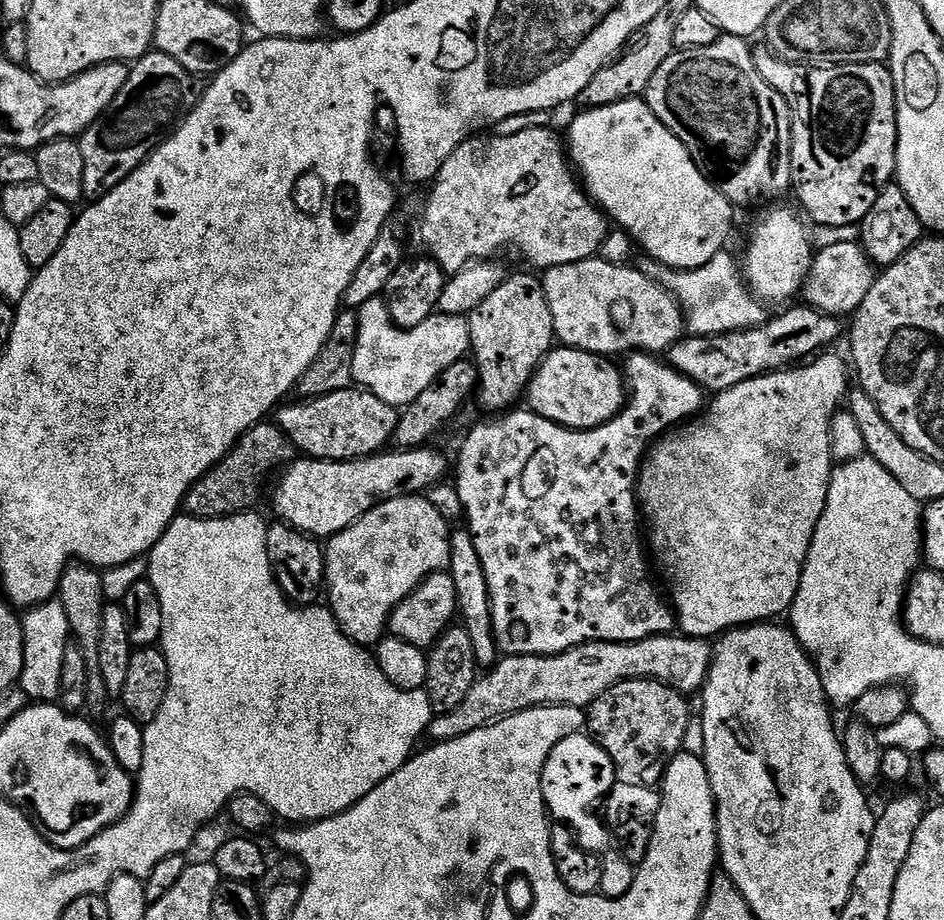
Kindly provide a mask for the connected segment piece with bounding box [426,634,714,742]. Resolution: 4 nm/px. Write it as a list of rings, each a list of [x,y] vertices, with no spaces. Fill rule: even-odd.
[[[665,634],[662,636],[651,636],[645,640],[639,640],[638,642],[606,642],[605,640],[591,640],[589,644],[579,644],[574,646],[570,650],[565,652],[559,652],[558,654],[550,654],[549,656],[504,656],[497,659],[496,663],[489,667],[487,671],[483,673],[477,679],[476,684],[470,690],[470,694],[466,694],[466,698],[462,698],[461,704],[454,709],[450,710],[446,714],[441,716],[433,715],[432,725],[427,728],[427,735],[433,741],[439,742],[442,740],[453,740],[454,738],[462,738],[462,734],[470,734],[470,730],[478,730],[482,726],[492,724],[496,720],[501,720],[504,716],[513,716],[519,712],[525,712],[531,708],[546,708],[548,706],[570,706],[571,708],[583,708],[587,709],[588,705],[594,703],[598,697],[602,694],[606,694],[606,690],[610,690],[610,686],[614,686],[618,682],[623,680],[661,680],[662,683],[670,685],[674,690],[683,692],[685,694],[693,694],[692,692],[699,693],[703,689],[704,683],[708,680],[708,672],[712,668],[712,662],[714,659],[714,648],[707,639],[693,638],[683,634]]]

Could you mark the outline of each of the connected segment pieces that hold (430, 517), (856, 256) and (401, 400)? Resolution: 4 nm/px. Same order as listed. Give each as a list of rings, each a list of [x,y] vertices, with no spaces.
[[[424,494],[415,496],[399,496],[393,500],[382,502],[378,506],[374,506],[366,514],[362,514],[362,518],[358,518],[350,526],[346,526],[346,530],[342,530],[338,534],[327,537],[326,547],[324,548],[324,582],[326,585],[326,596],[328,592],[327,607],[332,610],[332,617],[339,622],[341,630],[355,642],[355,644],[363,644],[365,646],[379,645],[380,641],[385,639],[388,632],[388,620],[392,617],[393,610],[402,603],[405,598],[410,595],[418,585],[423,582],[430,574],[445,571],[451,562],[451,538],[452,532],[448,524],[444,521],[444,516],[428,501],[429,497]]]
[[[838,242],[838,246],[826,246],[812,257],[812,265],[802,289],[803,303],[825,312],[827,316],[851,317],[862,306],[866,294],[870,294],[870,286],[876,281],[877,275],[871,258],[859,243]]]
[[[377,298],[358,310],[358,338],[353,348],[352,378],[366,392],[373,392],[392,408],[407,408],[426,386],[430,386],[454,362],[470,352],[468,321],[462,316],[433,314],[413,328],[400,328],[392,321],[388,305]]]

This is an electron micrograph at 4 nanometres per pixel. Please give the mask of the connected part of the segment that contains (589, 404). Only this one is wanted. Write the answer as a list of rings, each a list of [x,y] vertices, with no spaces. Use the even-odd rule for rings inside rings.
[[[553,347],[544,357],[526,393],[527,407],[563,428],[583,430],[610,422],[626,403],[626,377],[611,359],[577,348]]]

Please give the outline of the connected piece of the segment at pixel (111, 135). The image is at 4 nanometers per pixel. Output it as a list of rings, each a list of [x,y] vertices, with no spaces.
[[[153,51],[141,60],[131,65],[126,86],[120,88],[120,92],[110,102],[110,106],[90,127],[79,137],[82,150],[82,182],[85,189],[92,194],[100,194],[114,185],[120,184],[172,135],[180,126],[181,120],[196,107],[196,101],[202,95],[201,85],[196,85],[197,77],[186,71],[174,58],[170,58],[164,52]]]

